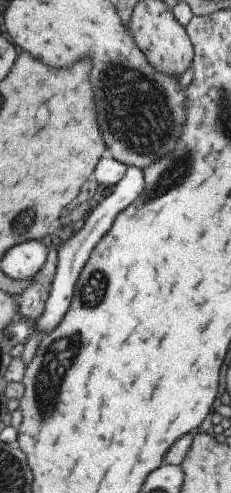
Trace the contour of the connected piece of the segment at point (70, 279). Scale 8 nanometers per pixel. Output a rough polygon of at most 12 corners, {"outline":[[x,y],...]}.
{"outline":[[128,166],[84,225],[58,250],[56,273],[34,330],[51,332],[72,303],[88,258],[116,216],[144,191]]}

